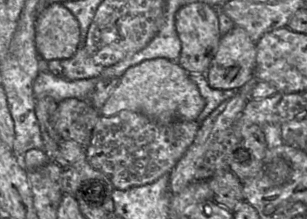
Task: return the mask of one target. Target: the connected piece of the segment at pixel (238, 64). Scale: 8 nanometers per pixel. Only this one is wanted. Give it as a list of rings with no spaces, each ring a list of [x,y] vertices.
[[[234,26],[221,36],[206,77],[211,88],[239,90],[255,77],[256,43],[247,32]]]

